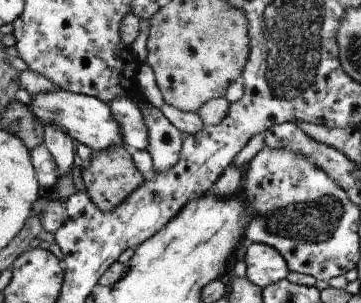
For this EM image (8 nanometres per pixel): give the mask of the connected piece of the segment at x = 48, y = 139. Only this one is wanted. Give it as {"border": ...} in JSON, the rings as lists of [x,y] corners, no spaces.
{"border":[[[53,126],[43,127],[43,145],[50,153],[56,167],[58,167],[58,177],[70,173],[73,168],[74,149],[72,149],[72,139],[60,129]]]}

